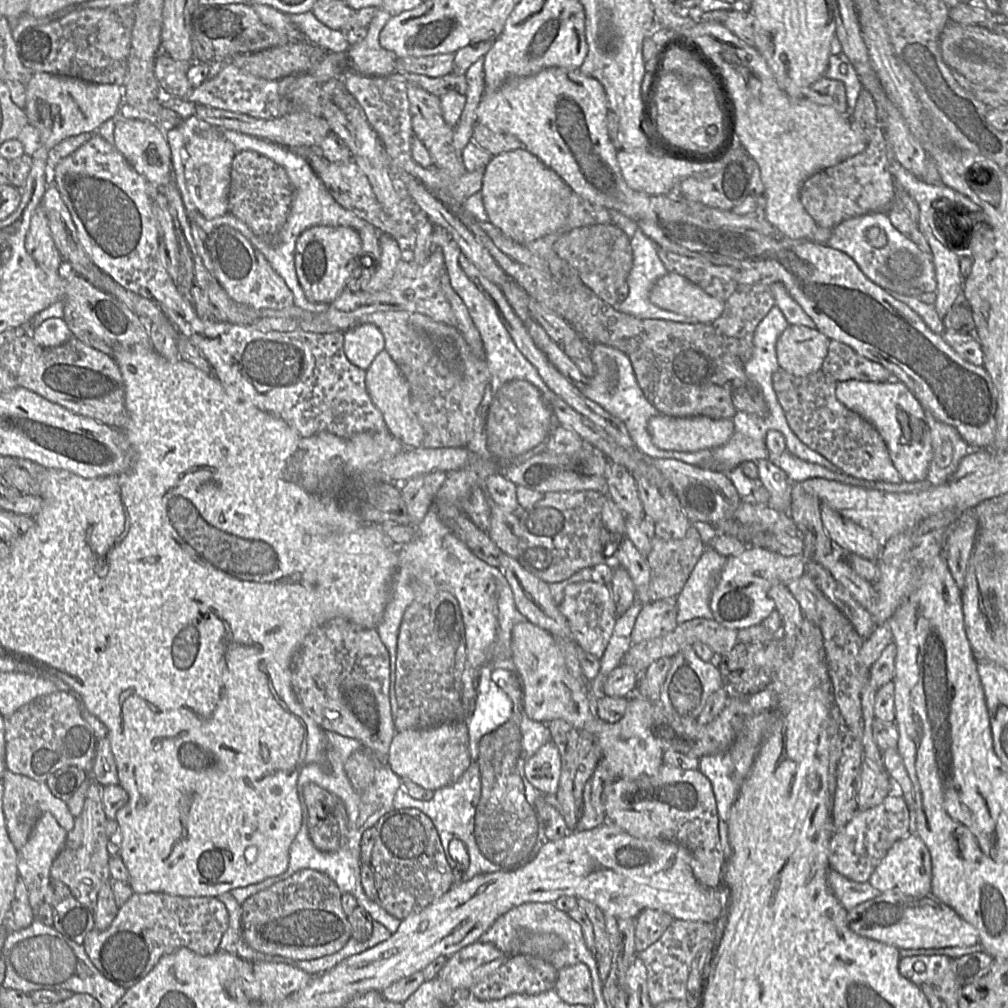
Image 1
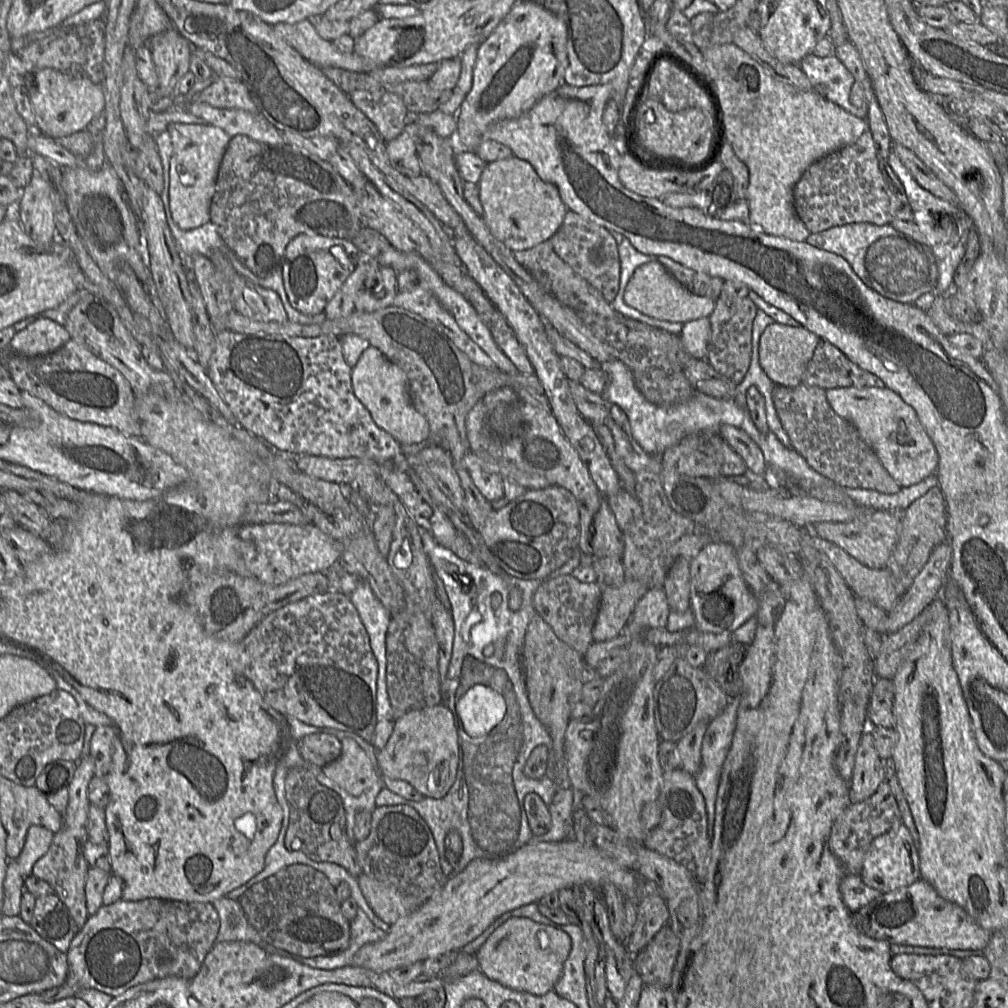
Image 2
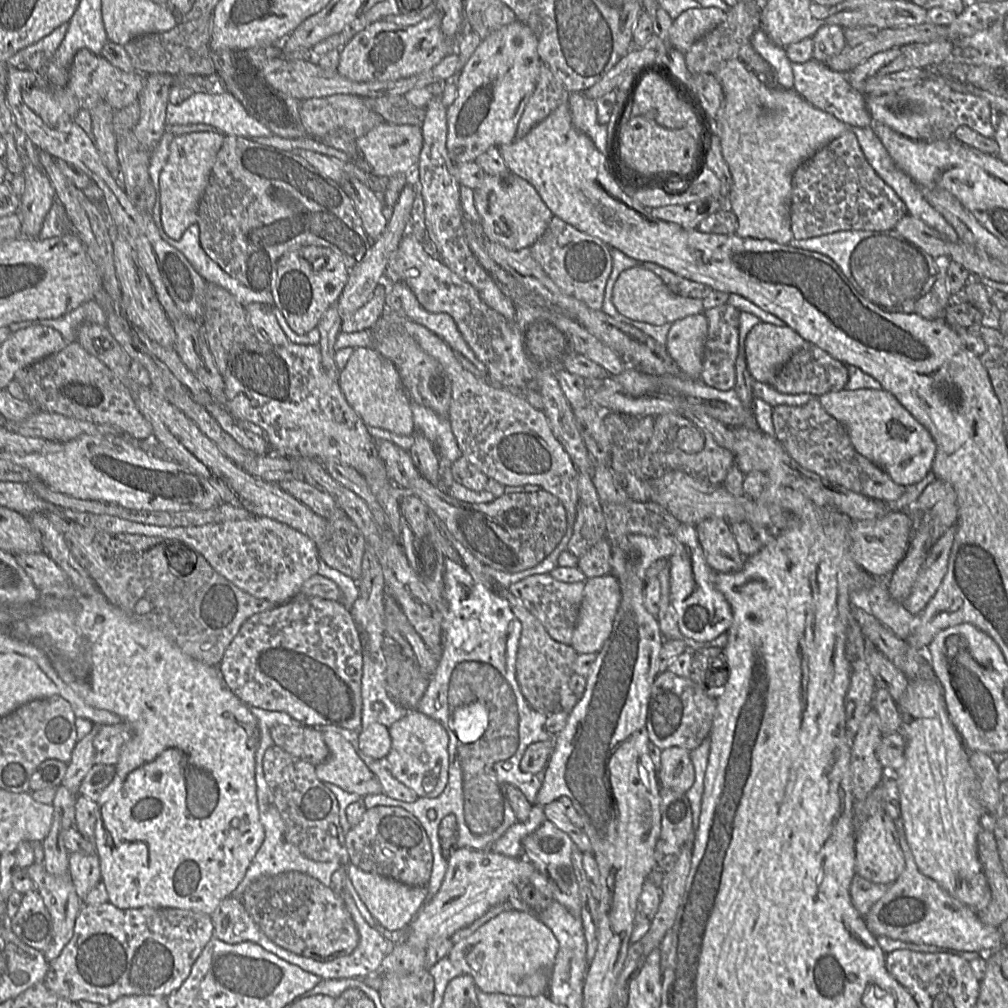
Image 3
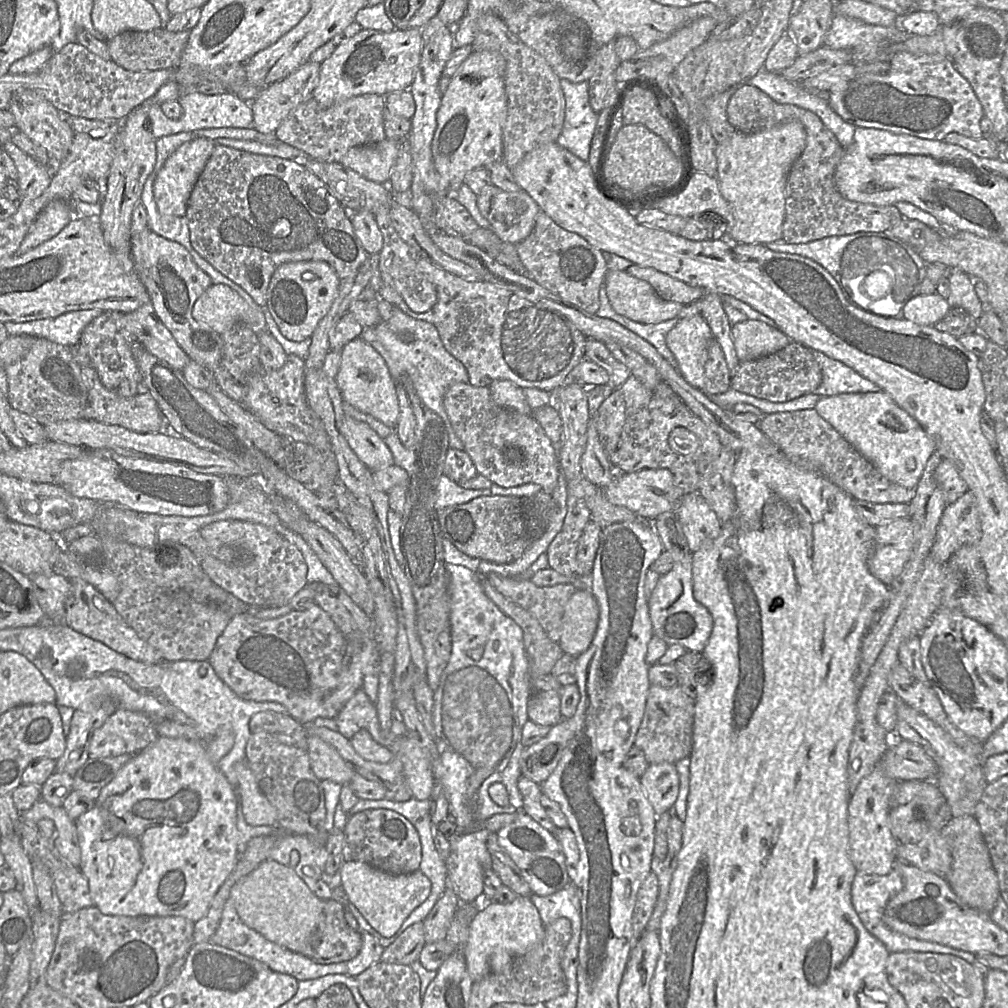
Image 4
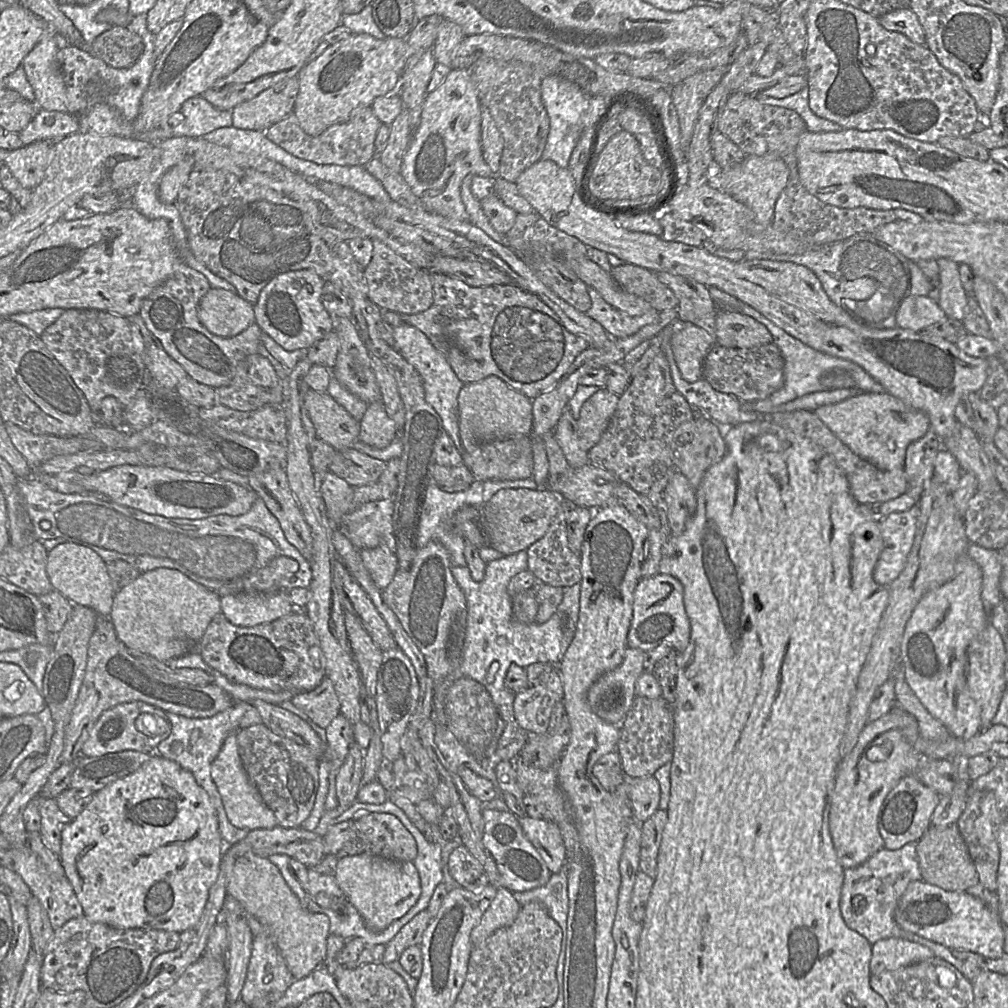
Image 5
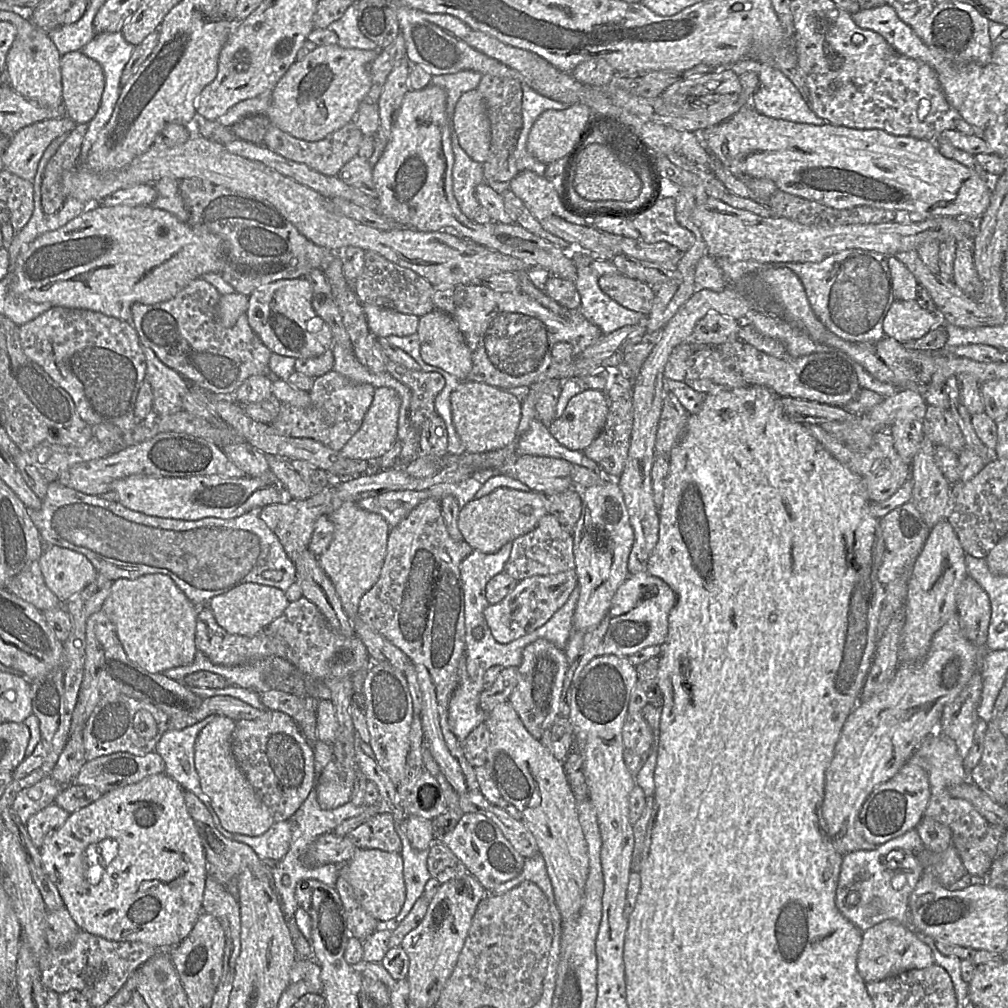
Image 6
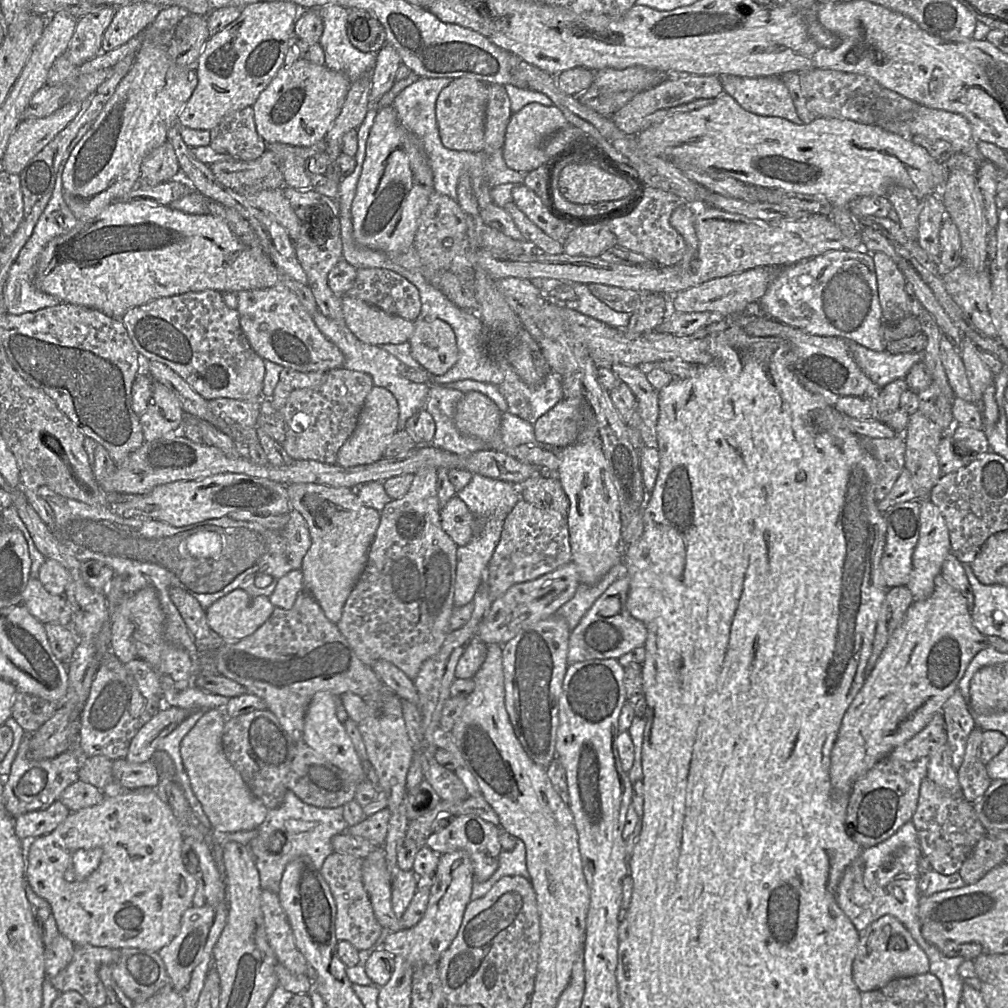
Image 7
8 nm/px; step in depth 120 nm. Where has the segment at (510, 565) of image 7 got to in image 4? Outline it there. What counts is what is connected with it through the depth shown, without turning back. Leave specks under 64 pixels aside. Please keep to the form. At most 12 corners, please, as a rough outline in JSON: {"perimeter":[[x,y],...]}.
{"perimeter":[[568,495],[562,528],[546,551],[549,568],[578,577],[579,540],[591,520]]}

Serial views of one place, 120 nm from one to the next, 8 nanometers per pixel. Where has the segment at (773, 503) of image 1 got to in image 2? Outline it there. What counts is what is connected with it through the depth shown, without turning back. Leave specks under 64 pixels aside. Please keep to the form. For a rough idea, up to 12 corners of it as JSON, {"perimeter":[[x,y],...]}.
{"perimeter":[[723,425],[718,435],[752,475],[768,465],[760,448],[742,430]]}

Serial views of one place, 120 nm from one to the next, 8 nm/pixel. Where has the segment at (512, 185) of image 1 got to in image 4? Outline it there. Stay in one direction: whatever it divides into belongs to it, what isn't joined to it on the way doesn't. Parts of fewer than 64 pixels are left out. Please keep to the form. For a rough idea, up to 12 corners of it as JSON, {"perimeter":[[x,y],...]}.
{"perimeter":[[492,183],[477,206],[504,242],[529,236],[540,208],[524,190]]}

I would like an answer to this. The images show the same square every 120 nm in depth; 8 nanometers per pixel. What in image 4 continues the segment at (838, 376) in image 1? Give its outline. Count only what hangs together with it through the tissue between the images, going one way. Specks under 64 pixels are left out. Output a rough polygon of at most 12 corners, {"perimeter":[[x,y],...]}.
{"perimeter":[[798,342],[741,361],[730,389],[770,402],[813,394],[822,371]]}

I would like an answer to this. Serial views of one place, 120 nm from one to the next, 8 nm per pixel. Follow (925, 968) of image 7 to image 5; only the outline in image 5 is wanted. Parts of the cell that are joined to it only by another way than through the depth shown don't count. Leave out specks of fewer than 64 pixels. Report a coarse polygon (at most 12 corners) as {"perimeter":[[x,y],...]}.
{"perimeter":[[890,937],[872,944],[871,974],[934,957],[926,946]]}

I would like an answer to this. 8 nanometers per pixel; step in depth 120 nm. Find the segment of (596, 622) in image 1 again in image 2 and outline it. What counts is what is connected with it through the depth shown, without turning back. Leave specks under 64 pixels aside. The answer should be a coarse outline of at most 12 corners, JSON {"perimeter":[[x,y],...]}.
{"perimeter":[[571,575],[543,582],[532,605],[584,655],[594,642],[599,583]]}

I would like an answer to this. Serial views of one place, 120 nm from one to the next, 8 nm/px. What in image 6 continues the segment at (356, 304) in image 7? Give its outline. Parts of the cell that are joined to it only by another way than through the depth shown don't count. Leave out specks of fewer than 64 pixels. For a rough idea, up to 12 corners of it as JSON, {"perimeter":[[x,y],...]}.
{"perimeter":[[363,304],[376,338],[409,336],[418,316]]}

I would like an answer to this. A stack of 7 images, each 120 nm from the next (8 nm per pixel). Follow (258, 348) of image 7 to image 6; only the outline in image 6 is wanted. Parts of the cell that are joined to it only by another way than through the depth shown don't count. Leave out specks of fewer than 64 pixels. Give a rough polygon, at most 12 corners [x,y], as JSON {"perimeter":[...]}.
{"perimeter":[[306,277],[248,296],[248,323],[272,353],[332,348]]}

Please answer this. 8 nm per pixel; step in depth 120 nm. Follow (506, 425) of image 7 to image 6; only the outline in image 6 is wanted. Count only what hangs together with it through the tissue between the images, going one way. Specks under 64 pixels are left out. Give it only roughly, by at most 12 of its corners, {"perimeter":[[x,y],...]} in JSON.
{"perimeter":[[539,419],[518,436],[516,455],[552,457],[592,470],[584,451],[559,443]]}

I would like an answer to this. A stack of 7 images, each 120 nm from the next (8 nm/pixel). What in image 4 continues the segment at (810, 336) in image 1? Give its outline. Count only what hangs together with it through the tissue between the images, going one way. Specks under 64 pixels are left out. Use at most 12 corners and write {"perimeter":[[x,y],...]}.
{"perimeter":[[750,319],[734,324],[740,362],[792,342],[777,327]]}

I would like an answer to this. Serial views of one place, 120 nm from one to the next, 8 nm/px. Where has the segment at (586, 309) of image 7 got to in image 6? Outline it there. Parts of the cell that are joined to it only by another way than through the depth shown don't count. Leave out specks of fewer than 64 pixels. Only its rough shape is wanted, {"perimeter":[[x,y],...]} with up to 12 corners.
{"perimeter":[[576,251],[578,312],[602,334],[644,320],[601,290],[591,254]]}

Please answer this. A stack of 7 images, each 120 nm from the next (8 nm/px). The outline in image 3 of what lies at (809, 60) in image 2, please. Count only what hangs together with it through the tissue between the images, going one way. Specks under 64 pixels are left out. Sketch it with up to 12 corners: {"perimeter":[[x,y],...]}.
{"perimeter":[[792,63],[794,90],[849,127],[871,127],[846,73]]}

